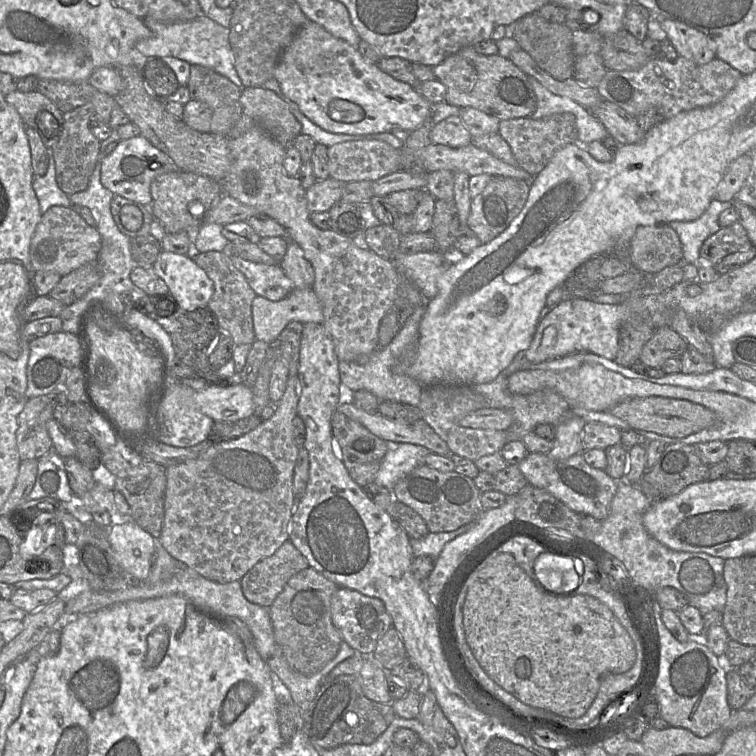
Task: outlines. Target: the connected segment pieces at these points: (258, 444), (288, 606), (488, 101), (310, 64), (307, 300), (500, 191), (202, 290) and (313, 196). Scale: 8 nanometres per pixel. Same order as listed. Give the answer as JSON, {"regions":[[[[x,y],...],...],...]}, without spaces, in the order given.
{"regions":[[[[289,376],[285,392],[281,400],[275,405],[274,414],[263,421],[249,433],[229,441],[213,443],[203,454],[194,460],[166,467],[166,492],[164,500],[164,520],[161,534],[157,539],[166,551],[176,560],[188,568],[193,569],[202,577],[220,583],[241,580],[255,564],[266,557],[273,555],[286,541],[289,540],[290,522],[293,515],[294,492],[293,479],[294,467],[298,455],[298,447],[293,438],[293,419],[297,416],[299,401],[299,378]]],[[[308,567],[291,577],[269,607],[274,637],[289,665],[304,674],[321,670],[337,654],[342,637],[332,623],[331,598],[339,587]]],[[[466,47],[434,66],[433,73],[446,86],[444,101],[453,106],[472,107],[499,120],[529,117],[536,108],[536,96],[529,76],[498,54],[482,55],[473,47]]],[[[310,20],[295,33],[282,52],[273,78],[283,95],[296,103],[307,118],[332,133],[372,135],[394,129],[410,133],[428,122],[431,115],[432,104],[417,89],[383,72],[377,64],[365,60],[357,47],[334,37]]],[[[294,288],[279,301],[256,295],[251,310],[255,338],[270,345],[276,343],[290,322],[323,324],[324,321],[321,304],[313,288]]],[[[492,176],[492,179],[471,201],[471,209],[467,221],[469,229],[482,244],[490,242],[501,234],[523,209],[530,190],[530,182],[511,177]]],[[[163,250],[153,269],[165,281],[180,308],[192,311],[207,307],[214,284],[191,257]]],[[[334,178],[316,180],[305,191],[309,211],[311,213],[329,211],[335,203],[341,201],[345,183],[347,182]]]]}

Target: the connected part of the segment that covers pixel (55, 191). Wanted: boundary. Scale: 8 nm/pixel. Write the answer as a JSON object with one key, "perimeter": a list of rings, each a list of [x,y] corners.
{"perimeter":[[[48,149],[48,157],[49,165],[47,172],[42,176],[34,176],[32,182],[42,213],[52,206],[72,207],[69,196],[57,184],[52,149]]]}

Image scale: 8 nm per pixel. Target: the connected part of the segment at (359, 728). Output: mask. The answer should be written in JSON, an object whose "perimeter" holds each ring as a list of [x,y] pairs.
{"perimeter":[[[357,675],[325,679],[305,714],[303,729],[316,750],[373,743],[396,717],[392,706],[367,698]]]}

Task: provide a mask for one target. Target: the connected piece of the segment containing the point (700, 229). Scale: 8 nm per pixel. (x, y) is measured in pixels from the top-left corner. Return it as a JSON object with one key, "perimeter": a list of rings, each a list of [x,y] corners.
{"perimeter":[[[715,198],[707,210],[692,221],[672,221],[668,225],[678,234],[683,248],[683,263],[699,264],[700,249],[704,241],[721,227],[718,217],[721,212],[732,206],[731,202],[722,202]]]}

